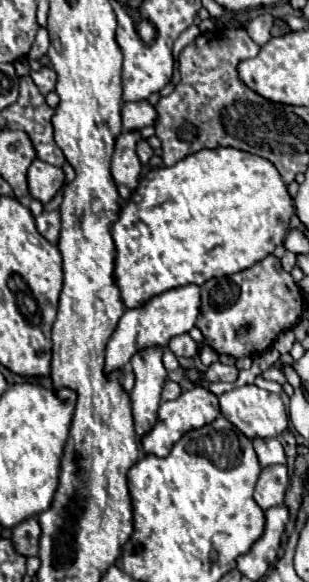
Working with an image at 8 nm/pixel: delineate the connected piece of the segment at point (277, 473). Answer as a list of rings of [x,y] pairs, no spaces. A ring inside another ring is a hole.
[[[271,465],[265,467],[259,475],[257,487],[255,487],[255,501],[261,509],[271,509],[277,505],[283,505],[285,491],[289,487],[289,475],[285,465]]]

